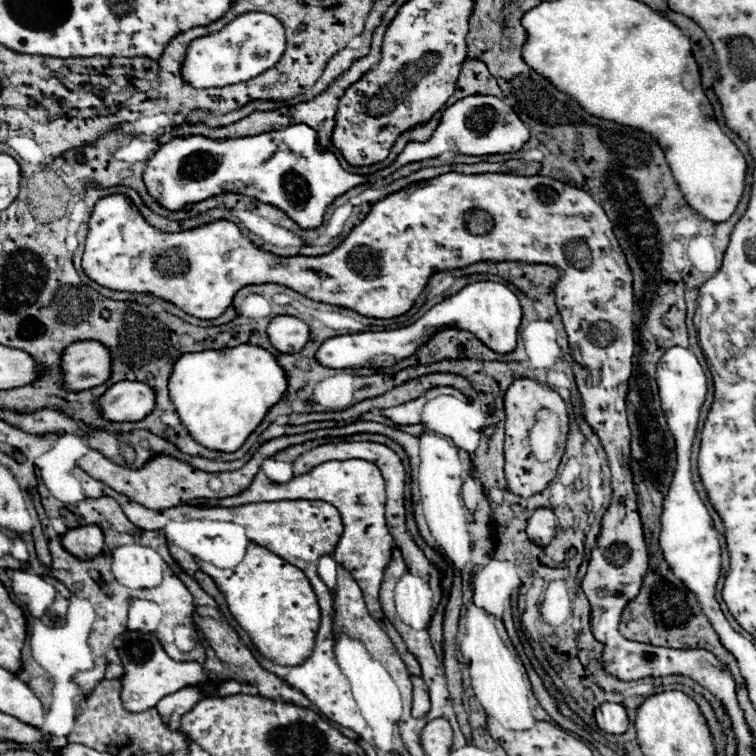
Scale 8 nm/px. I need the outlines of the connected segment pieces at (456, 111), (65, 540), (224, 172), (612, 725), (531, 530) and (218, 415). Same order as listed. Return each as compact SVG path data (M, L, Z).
M466 96L458 100L456 104L448 106L442 114L442 120L432 134L428 142L416 144L410 142L402 150L402 154L384 170L376 174L376 178L384 178L404 164L426 160L426 158L436 158L442 152L456 152L456 154L472 154L472 156L486 156L486 154L504 154L504 152L518 152L526 142L530 140L530 128L518 120L518 114L502 100L496 96Z
M78 526L62 536L62 546L72 556L80 560L90 560L102 552L104 536L98 526Z
M290 124L282 130L262 132L262 134L244 136L244 138L214 140L202 134L172 138L164 146L160 146L160 150L146 162L144 182L150 196L168 210L180 210L186 204L200 202L210 196L218 196L222 192L240 192L240 194L254 196L260 202L282 208L302 228L318 228L324 220L324 212L328 204L332 204L334 198L338 198L340 194L348 192L354 186L368 184L370 180L366 180L366 176L346 172L340 166L334 152L320 146L318 132L314 128L310 128L308 124Z
M604 702L596 710L596 722L604 732L610 734L624 734L628 730L628 714L622 704Z
M538 508L528 518L526 534L534 544L548 546L556 534L556 526L558 526L558 520L556 520L556 514L552 512L552 508Z
M252 344L182 354L168 382L170 400L190 436L202 446L222 452L236 452L268 410L282 400L286 388L284 368L268 350Z

